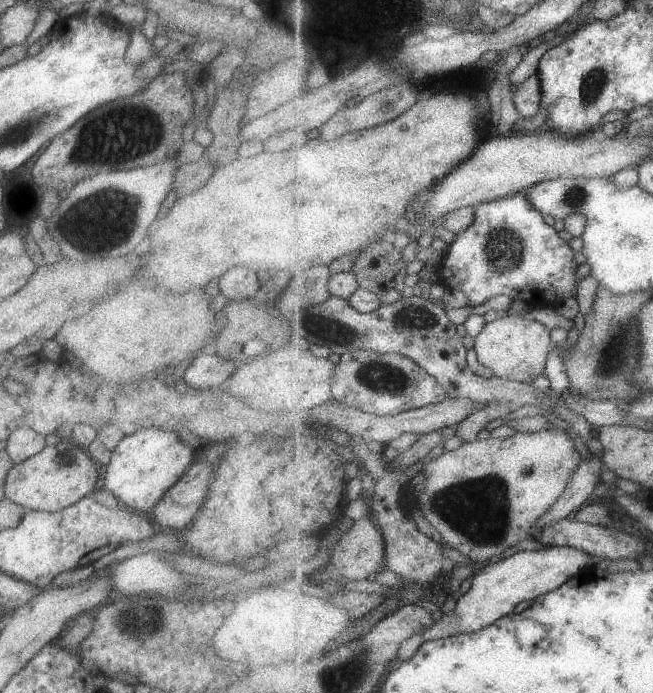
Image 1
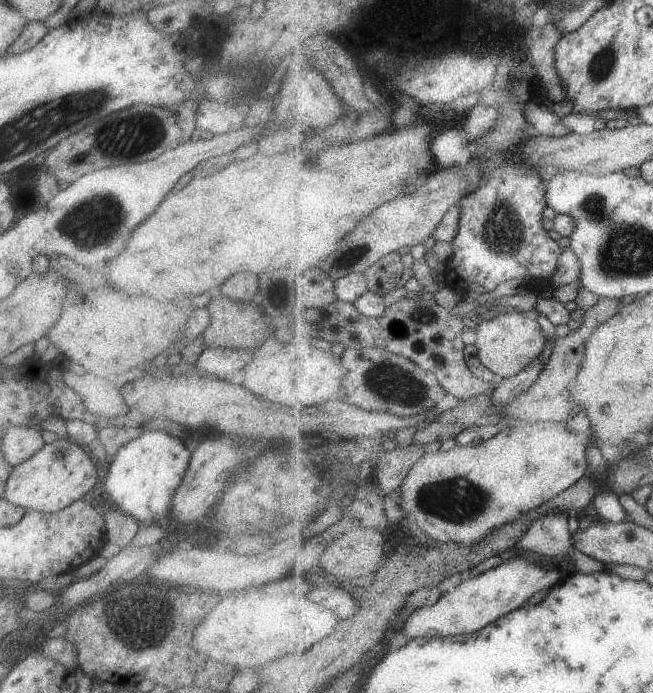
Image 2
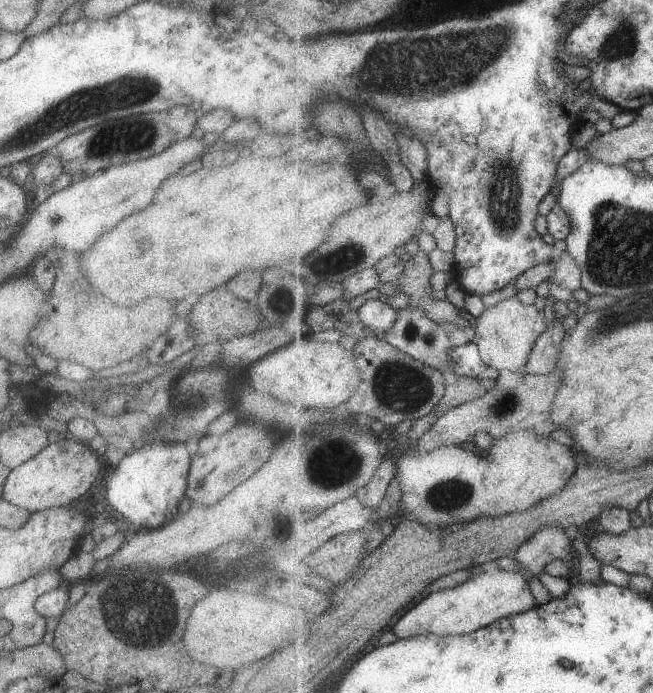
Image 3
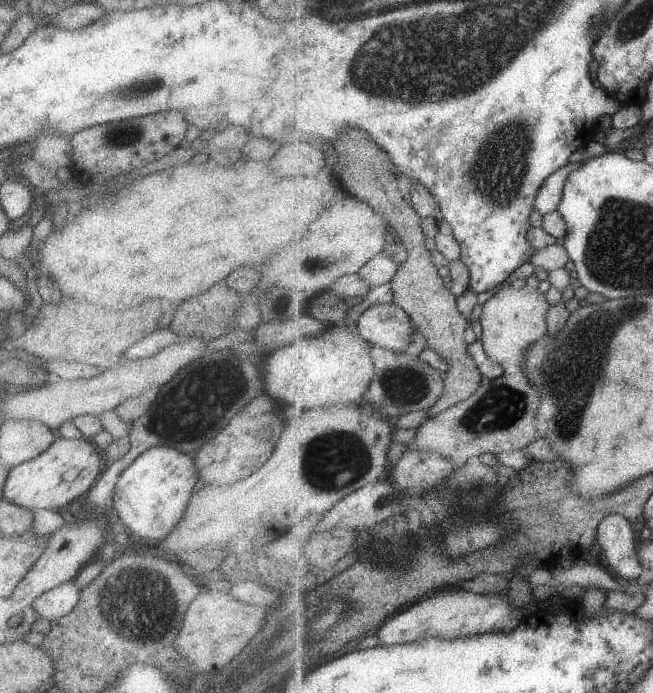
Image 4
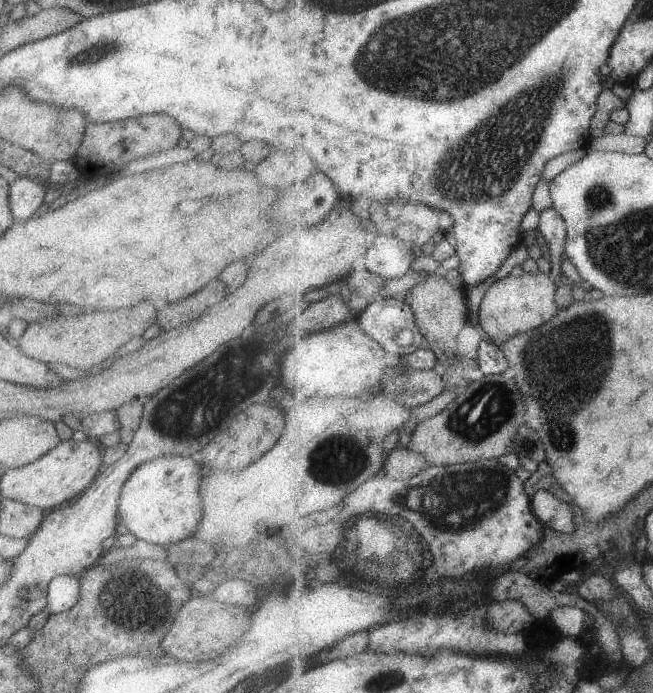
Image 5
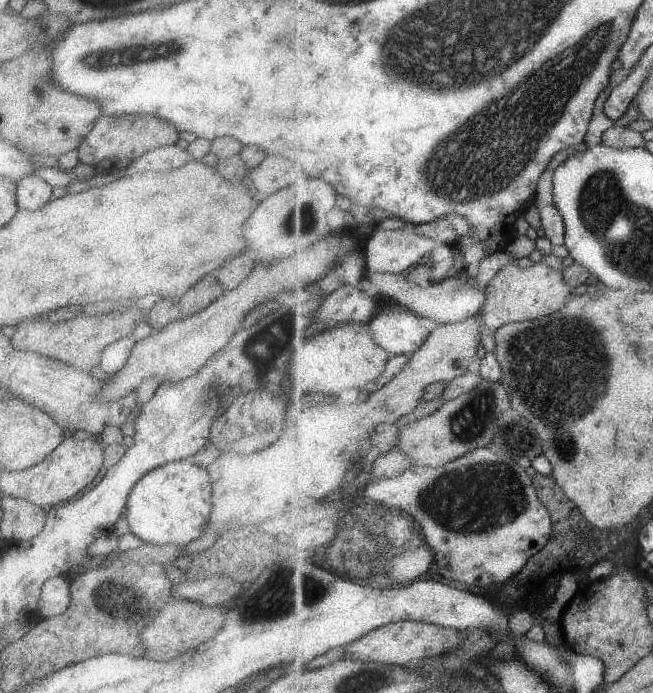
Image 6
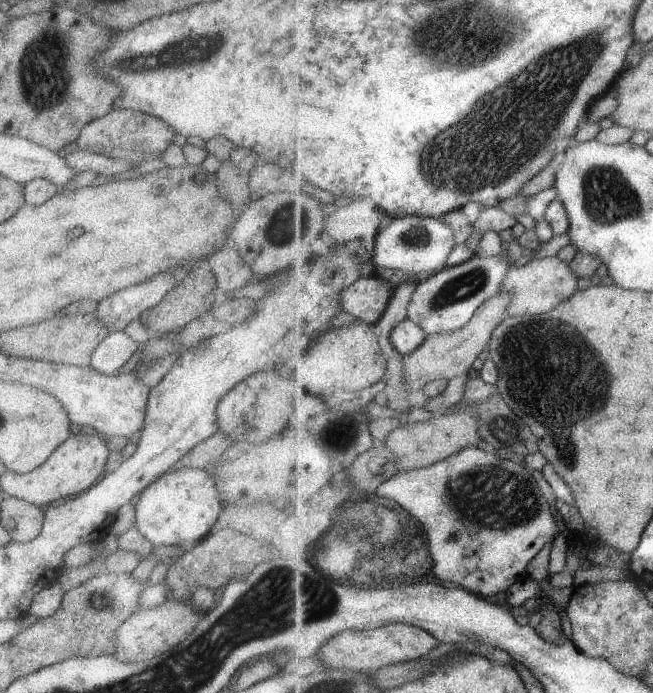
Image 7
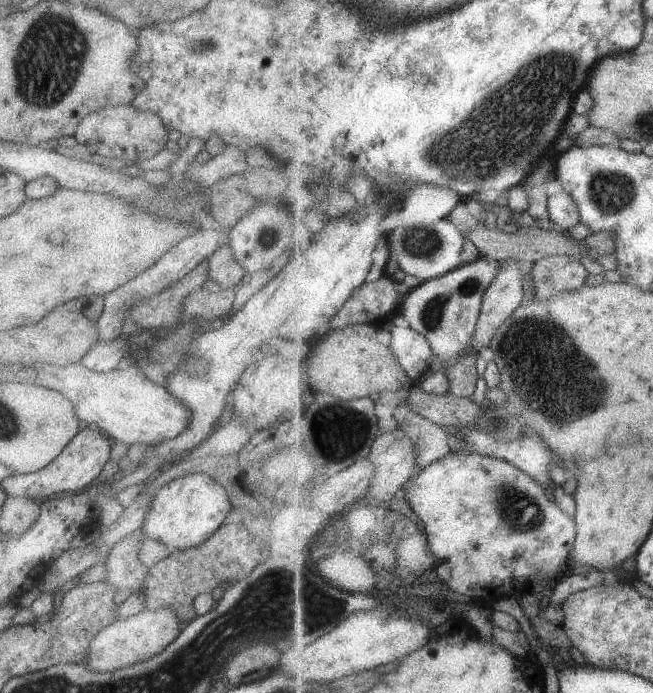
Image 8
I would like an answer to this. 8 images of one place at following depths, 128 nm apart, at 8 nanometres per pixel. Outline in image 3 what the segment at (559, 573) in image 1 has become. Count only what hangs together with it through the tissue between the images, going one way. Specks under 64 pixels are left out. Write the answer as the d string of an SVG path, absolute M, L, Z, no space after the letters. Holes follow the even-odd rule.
M485 567L482 573L469 576L469 578L459 584L459 586L426 593L420 598L417 604L401 613L395 619L391 629L399 639L429 633L442 637L471 634L476 630L492 625L502 618L527 613L528 610L533 609L534 606L537 605L537 602L535 602L535 596L533 596L533 592L531 592L527 581L523 573L498 569L496 567Z

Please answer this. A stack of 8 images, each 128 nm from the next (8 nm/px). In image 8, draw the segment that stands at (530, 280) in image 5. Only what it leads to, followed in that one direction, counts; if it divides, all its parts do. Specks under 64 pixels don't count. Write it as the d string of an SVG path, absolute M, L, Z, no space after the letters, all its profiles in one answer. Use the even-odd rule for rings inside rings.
M551 255L532 264L534 296L532 301L542 301L557 293L579 290L589 272L578 257Z

